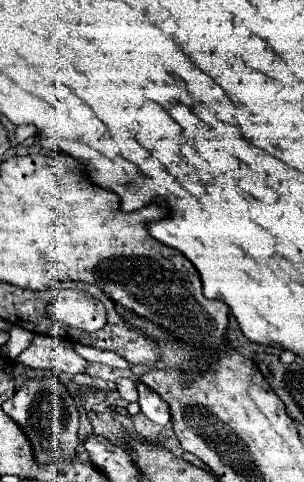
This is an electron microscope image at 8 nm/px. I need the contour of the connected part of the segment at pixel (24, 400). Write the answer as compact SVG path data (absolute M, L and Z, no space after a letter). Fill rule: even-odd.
M57 376L25 380L23 386L15 392L15 396L7 400L7 404L3 404L3 410L23 428L23 432L31 440L31 446L35 448L35 456L39 458L39 462L45 464L47 460L59 456L67 458L75 454L79 446L79 410L69 390Z

